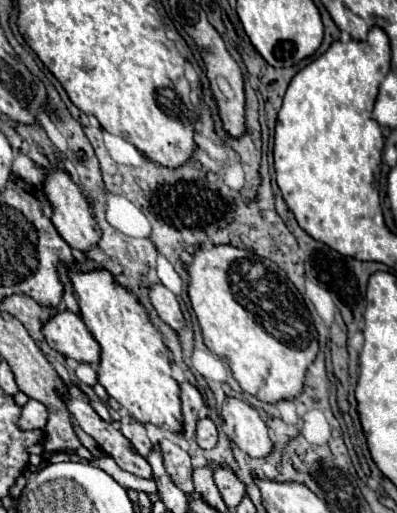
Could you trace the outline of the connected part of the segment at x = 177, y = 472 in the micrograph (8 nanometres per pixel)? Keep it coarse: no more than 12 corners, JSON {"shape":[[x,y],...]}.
{"shape":[[160,441],[166,473],[186,495],[194,493],[190,455]]}

